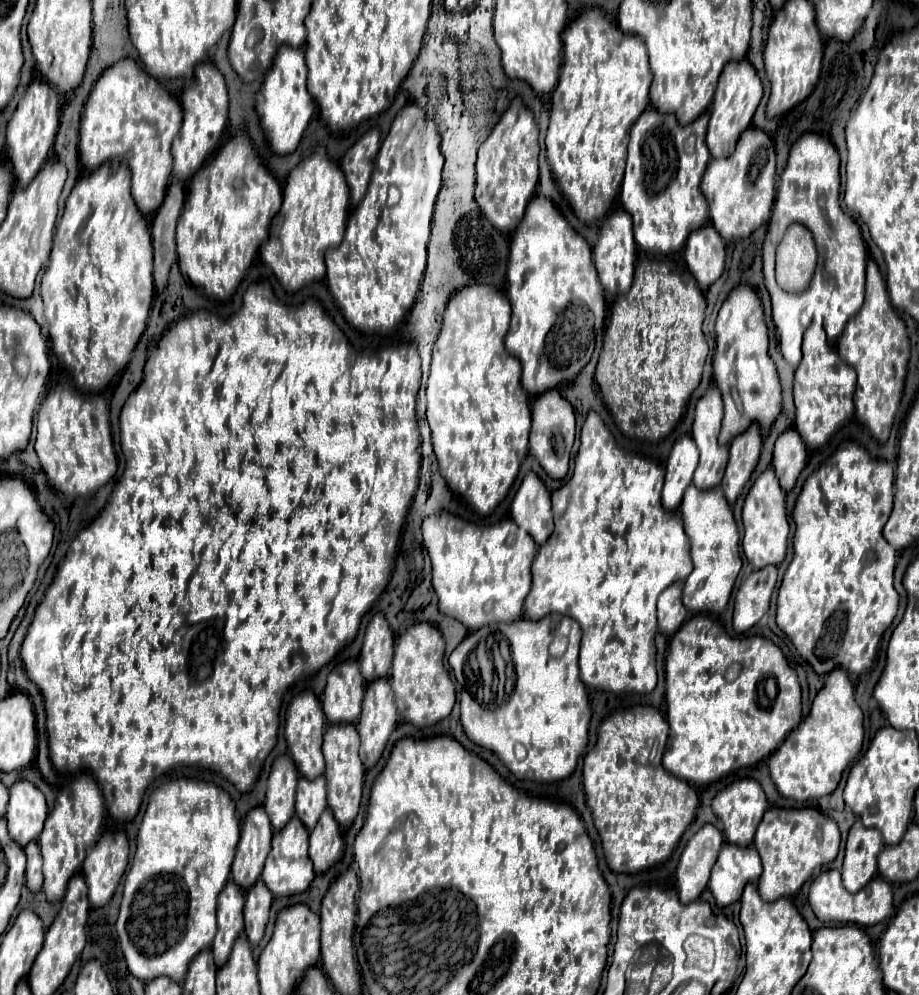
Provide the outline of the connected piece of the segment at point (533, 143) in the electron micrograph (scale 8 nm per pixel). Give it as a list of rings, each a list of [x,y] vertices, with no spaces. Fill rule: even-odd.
[[[514,100],[502,114],[488,140],[478,150],[476,160],[476,204],[488,222],[502,234],[512,234],[524,218],[526,204],[538,186],[538,124],[534,114]]]

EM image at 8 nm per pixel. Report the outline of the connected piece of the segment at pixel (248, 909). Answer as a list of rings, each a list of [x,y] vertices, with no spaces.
[[[262,882],[254,884],[246,892],[246,904],[244,904],[244,934],[250,942],[250,946],[260,944],[264,938],[264,930],[270,918],[270,906],[272,906],[272,896],[262,888]]]

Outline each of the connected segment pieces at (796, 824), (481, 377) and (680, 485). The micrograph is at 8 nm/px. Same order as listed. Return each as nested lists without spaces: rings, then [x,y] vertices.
[[[770,808],[766,810],[756,830],[754,848],[758,850],[764,866],[762,878],[758,882],[758,892],[762,900],[774,902],[778,898],[794,896],[818,866],[826,866],[838,856],[840,830],[832,818],[824,816],[816,808],[802,810]]]
[[[472,284],[450,298],[442,332],[434,344],[432,368],[426,386],[428,424],[432,432],[432,446],[442,478],[448,488],[460,494],[476,512],[492,514],[512,488],[522,460],[528,452],[530,434],[530,406],[528,396],[520,384],[520,360],[510,356],[504,348],[504,336],[510,326],[510,302],[496,288]]]
[[[682,436],[666,462],[666,480],[664,480],[664,490],[662,490],[662,506],[668,512],[676,512],[684,490],[692,482],[692,474],[698,464],[698,450],[694,448],[694,440],[690,436]]]

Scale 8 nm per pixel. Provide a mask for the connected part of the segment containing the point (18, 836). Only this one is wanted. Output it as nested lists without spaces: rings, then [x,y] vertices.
[[[18,780],[10,788],[6,822],[10,838],[18,842],[22,848],[40,838],[46,814],[48,806],[44,794],[32,782]]]

